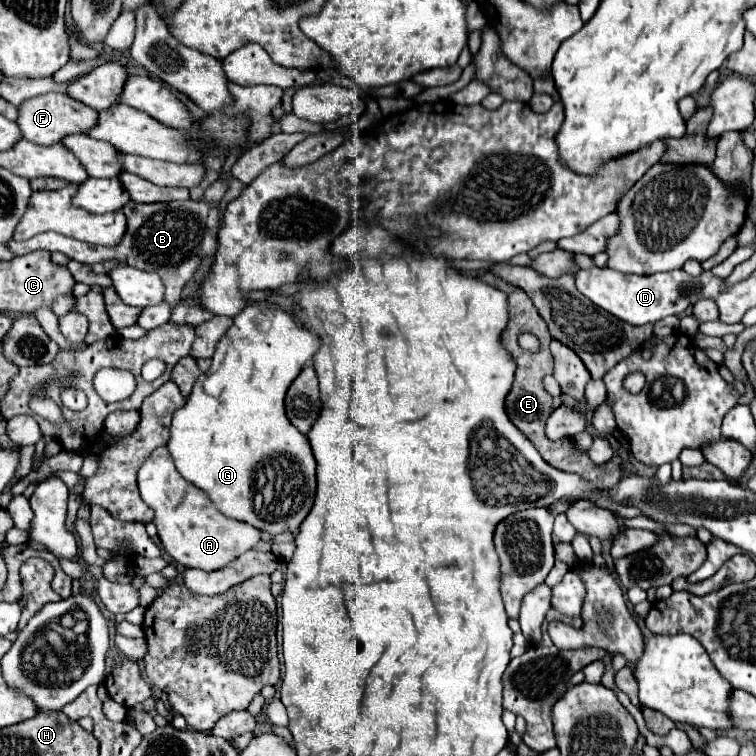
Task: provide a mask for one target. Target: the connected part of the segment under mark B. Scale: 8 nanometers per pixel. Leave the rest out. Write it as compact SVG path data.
M176 200L176 202L152 202L152 204L136 204L128 202L122 208L124 216L128 218L128 232L124 234L124 240L116 248L96 248L94 244L84 244L82 240L72 240L68 236L60 236L56 232L42 232L40 236L34 236L26 242L14 242L10 240L6 246L12 250L14 256L24 256L34 250L48 250L48 252L64 252L72 260L84 262L84 264L96 264L106 260L120 260L128 266L154 272L162 278L164 284L164 296L168 302L176 302L180 296L180 290L204 258L214 256L218 248L218 230L220 230L220 206L214 206L210 202L202 200Z

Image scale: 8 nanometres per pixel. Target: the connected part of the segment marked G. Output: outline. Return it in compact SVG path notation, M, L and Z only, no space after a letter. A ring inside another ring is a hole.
M258 302L248 304L220 338L208 372L196 380L186 404L172 416L168 448L178 472L208 492L220 512L272 536L286 530L296 532L314 504L316 458L308 438L292 428L284 410L284 398L292 380L314 358L318 348L320 338L298 324L284 308L260 306L258 312ZM278 454L292 456L300 464L306 484L292 494L292 500L284 500L280 510L268 510L264 518L254 510L254 468L258 462Z

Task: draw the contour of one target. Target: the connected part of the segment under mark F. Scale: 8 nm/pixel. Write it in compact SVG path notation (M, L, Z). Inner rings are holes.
M48 92L48 94L42 94L42 96L22 102L18 106L16 124L20 126L22 136L26 140L30 140L34 144L50 146L50 144L60 142L68 134L84 134L88 128L92 128L96 124L96 118L98 118L96 110L72 100L70 96L66 96L62 92Z

